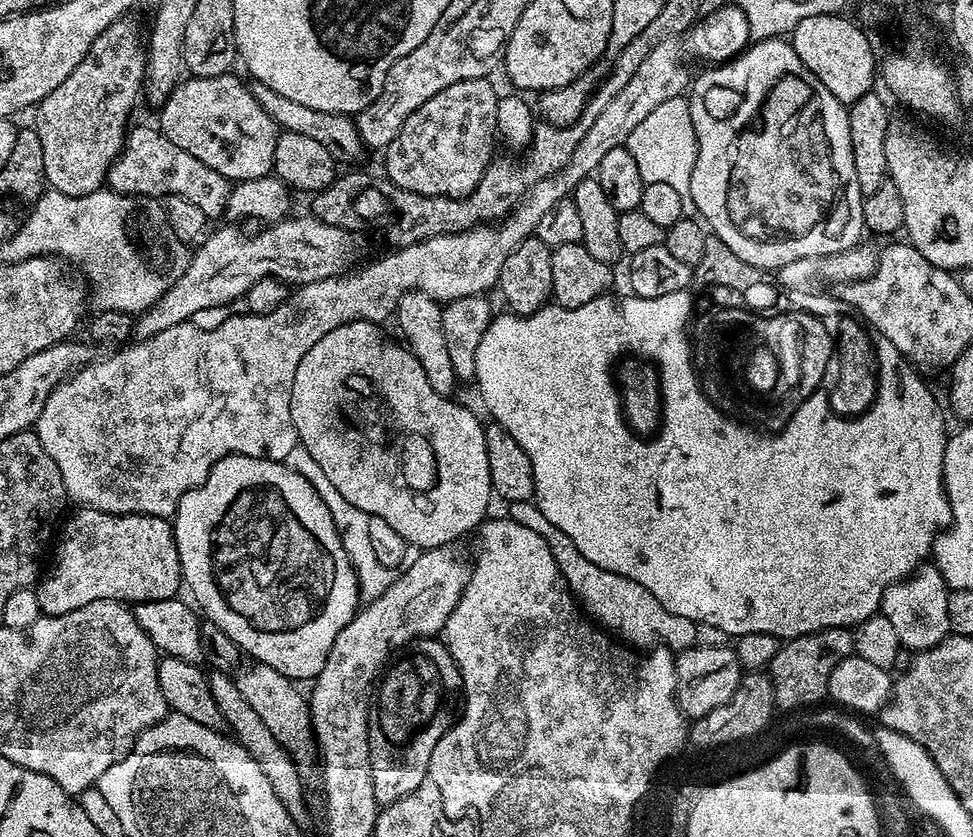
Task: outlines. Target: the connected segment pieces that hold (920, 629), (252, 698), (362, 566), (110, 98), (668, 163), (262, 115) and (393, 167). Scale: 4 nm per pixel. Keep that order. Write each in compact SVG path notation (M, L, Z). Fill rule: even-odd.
M925 562L906 580L891 584L884 591L880 612L890 620L898 634L901 645L909 653L924 652L938 646L950 634L952 623L948 617L948 583L936 569L935 563Z
M255 662L241 667L235 673L234 679L238 686L242 698L250 702L250 707L258 713L258 718L262 718L266 730L274 734L274 738L288 751L288 757L296 763L296 767L307 770L312 763L317 763L318 749L316 746L316 736L312 732L312 714L309 701L299 692L297 681L291 680L288 676L278 674L265 664Z
M297 447L290 450L286 463L290 470L300 471L302 478L306 478L306 482L310 482L310 486L314 486L314 490L322 498L322 502L326 502L326 510L330 510L330 518L334 518L334 526L342 538L342 546L348 557L352 559L360 595L365 601L374 600L396 581L397 573L393 569L382 566L382 562L378 562L374 558L374 545L370 543L370 522L364 512L356 508L349 508L345 501L340 499L338 493L332 491L330 478L326 478L319 469L314 470L313 465L308 461L310 461L310 450ZM299 456L304 461L304 465L300 465Z
M129 14L106 26L74 74L35 105L34 127L42 142L42 166L49 189L82 196L105 187L110 166L124 148L132 107L141 99L144 87L146 44L134 17Z
M684 96L670 98L670 102L662 102L662 106L650 110L650 114L646 114L646 118L642 118L642 123L634 129L634 134L630 134L626 147L645 184L666 182L672 189L678 190L684 209L692 208L690 174L700 151L694 134L694 122L690 118L690 106Z
M236 74L181 79L170 98L159 105L158 112L158 127L163 136L228 180L253 180L272 172L274 146L281 129L276 127L274 118L258 106L258 98L254 98L251 87L244 85Z
M491 79L467 80L466 82L454 82L454 86L446 86L446 90L438 90L430 102L422 102L414 114L406 118L402 130L383 149L384 168L387 179L397 184L402 190L410 190L414 194L423 196L445 196L446 198L462 199L466 194L482 182L482 174L492 163L498 143L497 123L498 104L500 96L492 85Z

